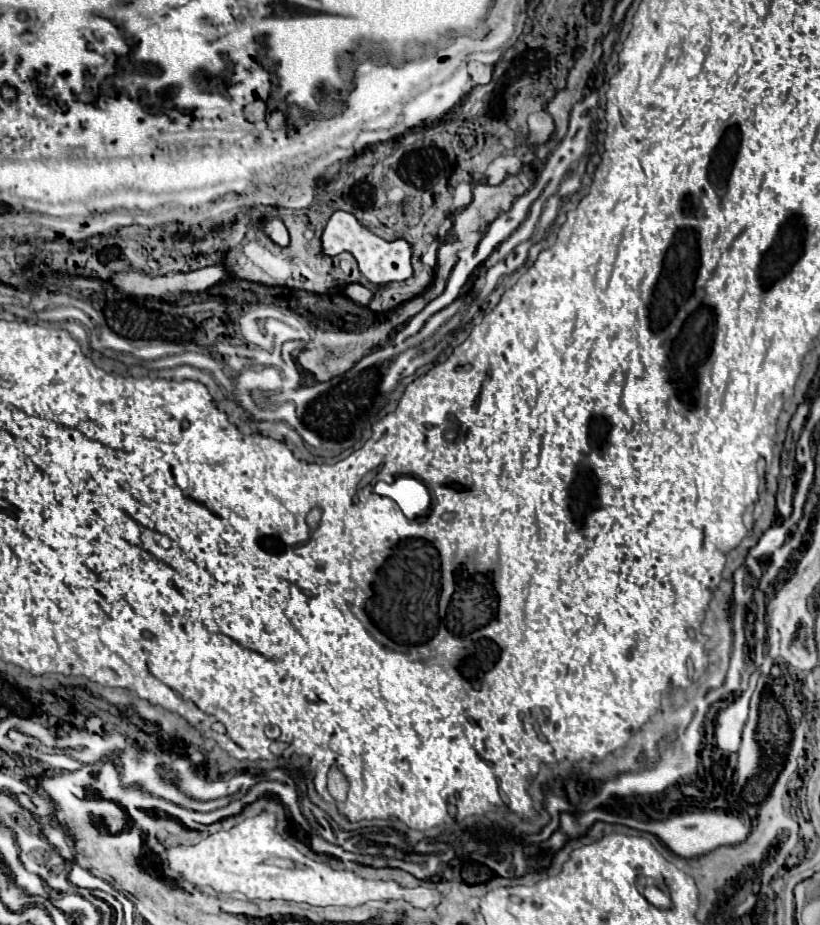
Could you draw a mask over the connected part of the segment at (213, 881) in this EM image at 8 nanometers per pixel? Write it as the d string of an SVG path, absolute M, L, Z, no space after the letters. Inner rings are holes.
M261 813L245 819L231 831L209 835L191 847L169 849L169 867L181 873L197 887L213 887L215 891L239 891L249 899L287 899L311 905L361 905L369 899L407 899L415 907L439 903L439 895L427 887L401 889L393 881L363 881L349 871L333 871L327 865L303 857L293 845L275 835L275 817Z

